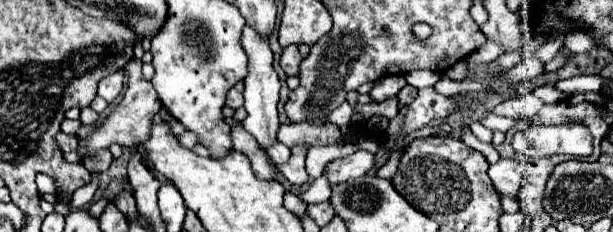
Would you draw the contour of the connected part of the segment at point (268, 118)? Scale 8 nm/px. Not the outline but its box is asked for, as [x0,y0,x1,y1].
[242,25,280,147]

